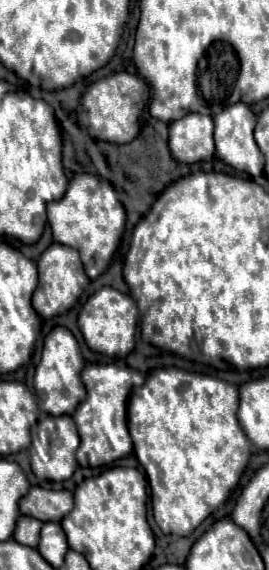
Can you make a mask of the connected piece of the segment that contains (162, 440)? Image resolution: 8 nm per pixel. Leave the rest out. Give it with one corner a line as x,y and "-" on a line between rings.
158,368
154,370
146,382
138,388
132,390
130,400
127,407
127,424
132,436
134,454
142,468
144,468
150,490
152,490
152,510
154,510
154,520
160,526
160,530
164,534
176,534
176,536
188,536
196,526
200,526
200,522
204,518
208,518
220,504
228,497
233,488
235,488
240,480
242,470
246,468
248,460
250,460
250,440
246,438
246,434
242,432
238,418
236,418
236,410
238,410
238,386
230,384
220,378
208,376
200,373
186,372
180,368

